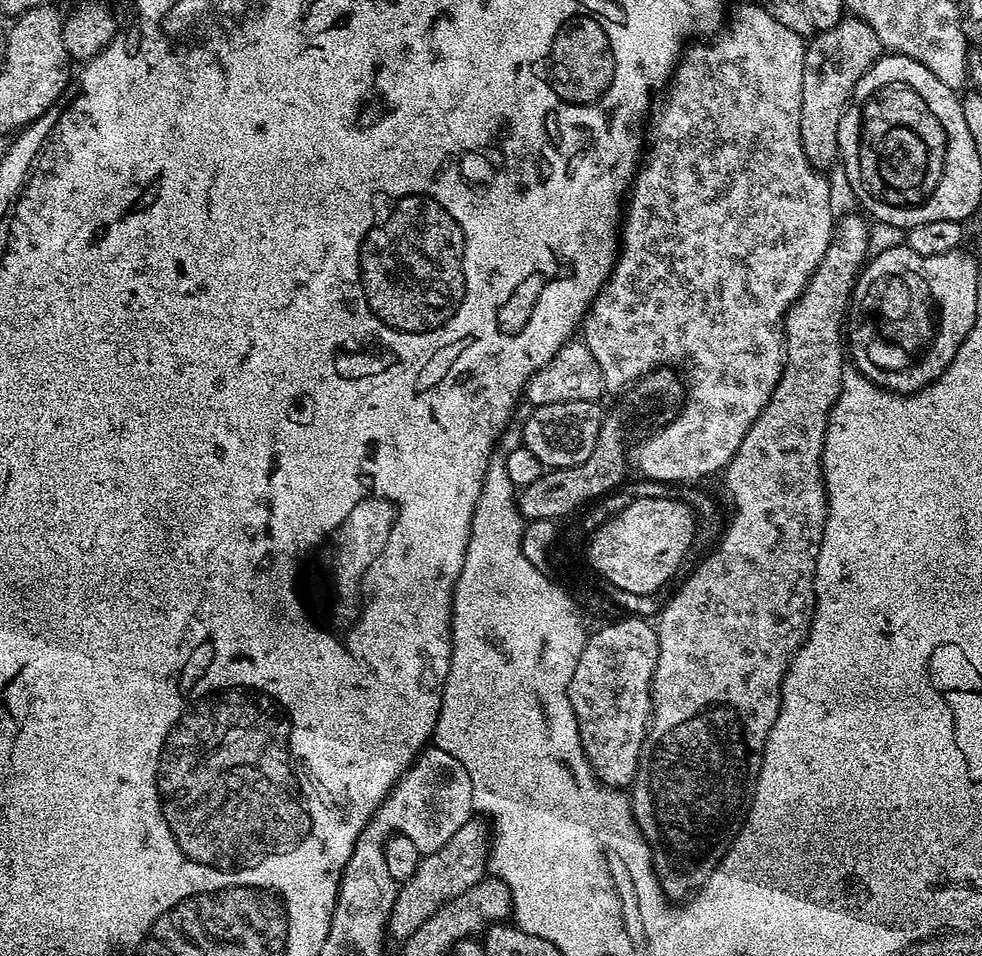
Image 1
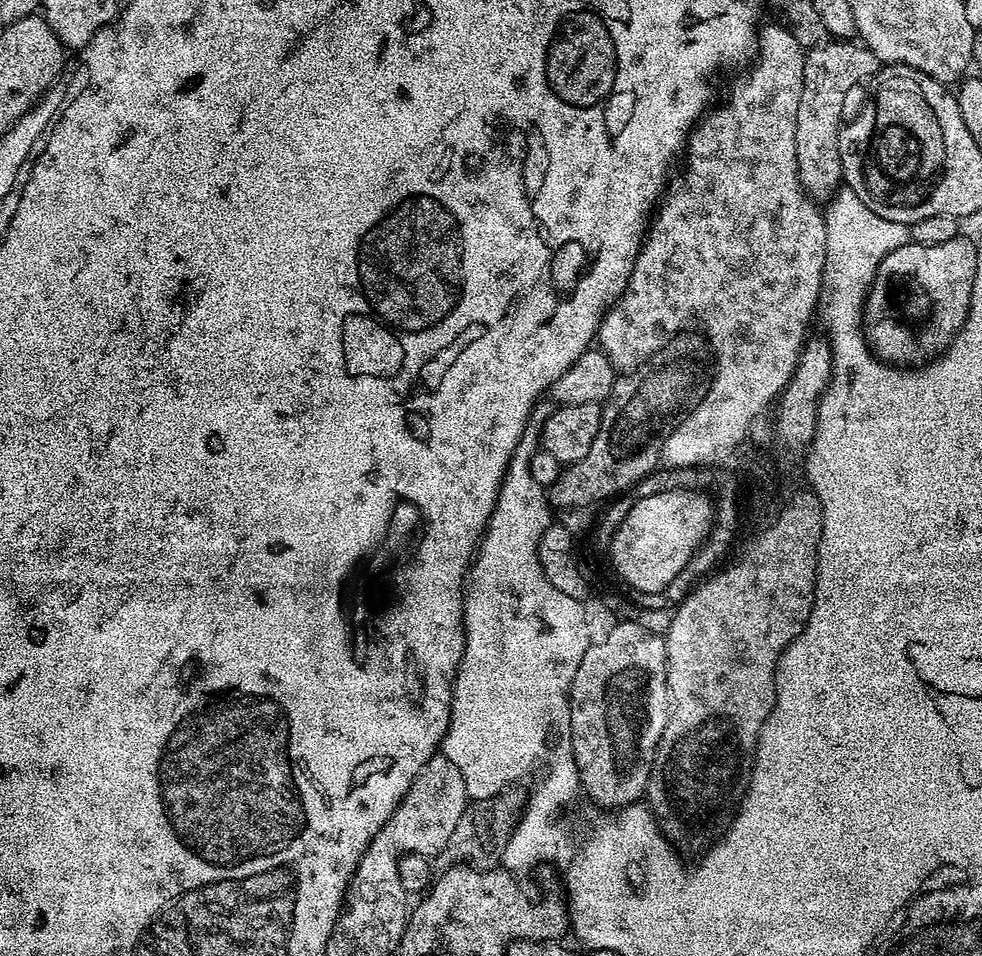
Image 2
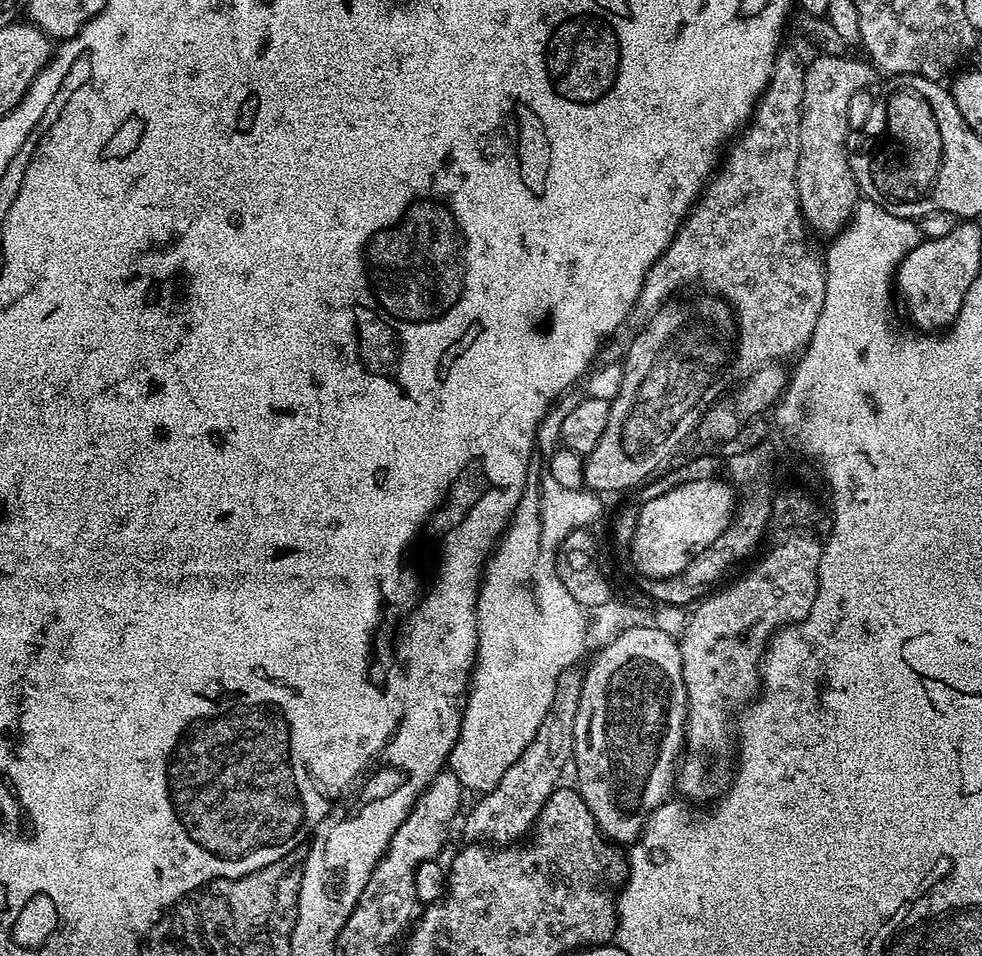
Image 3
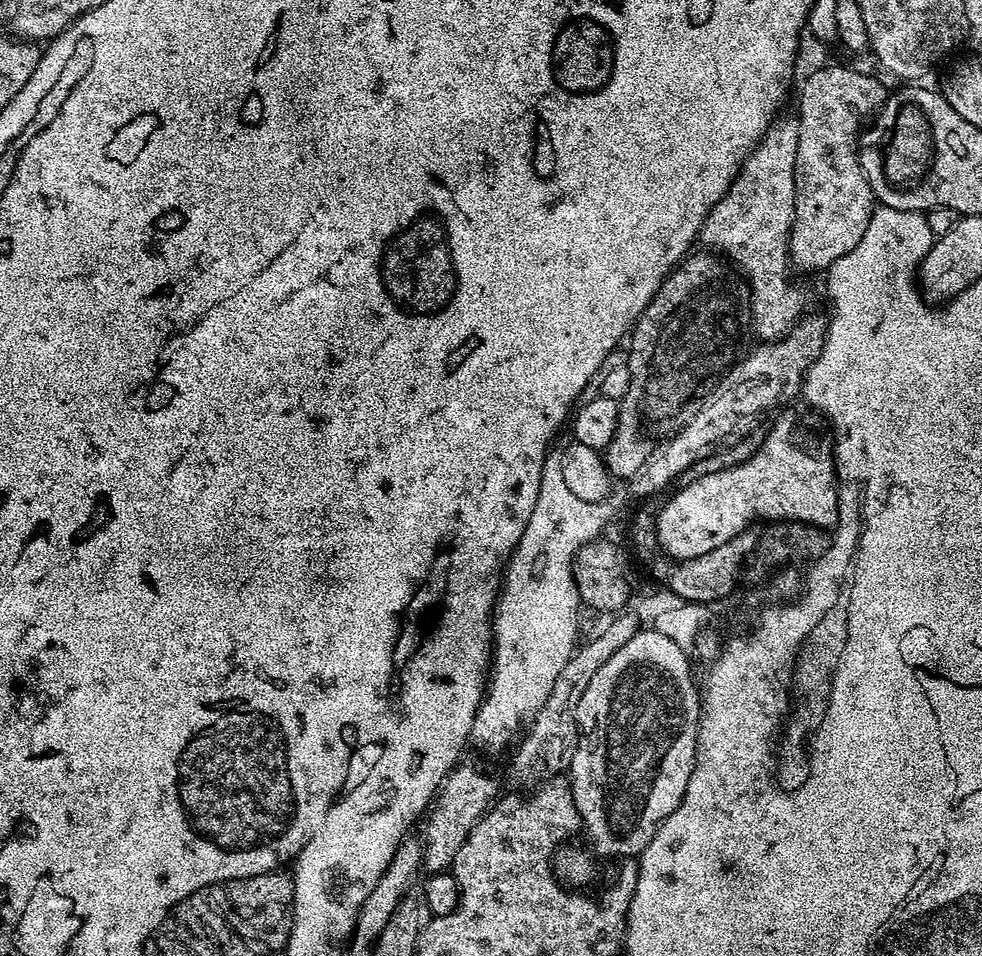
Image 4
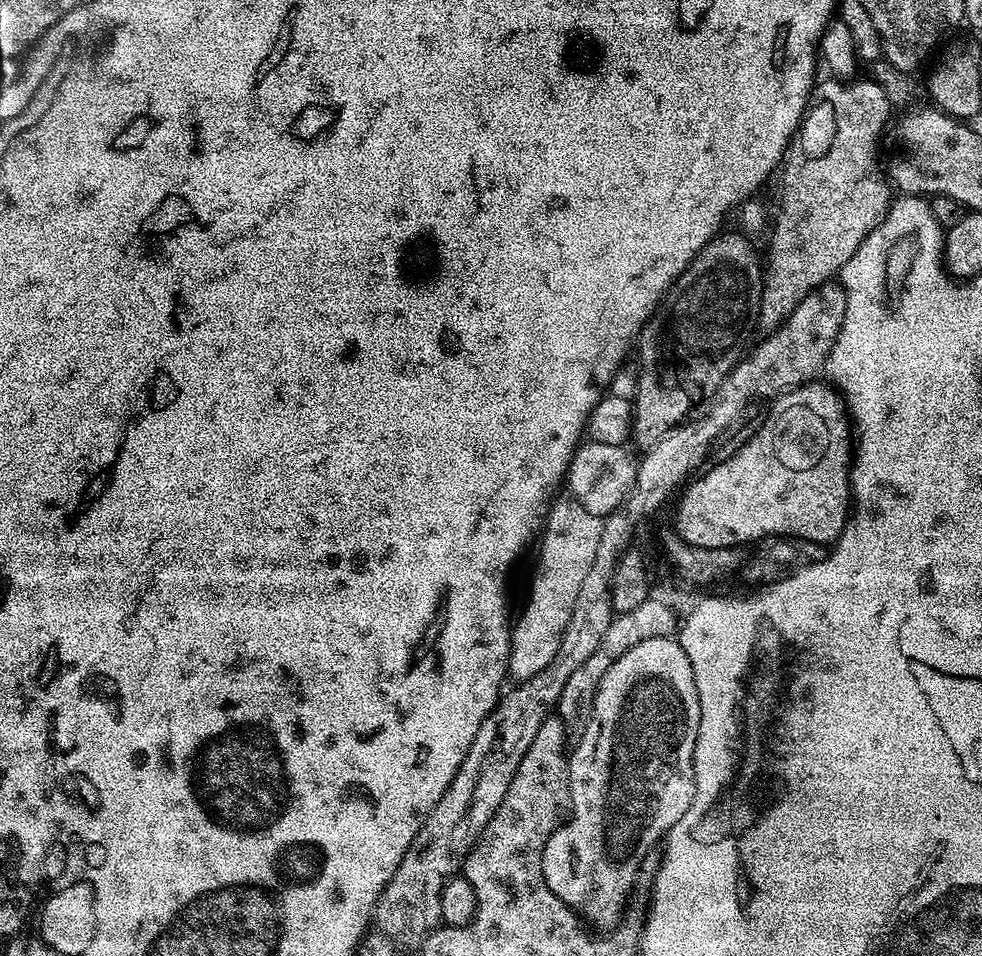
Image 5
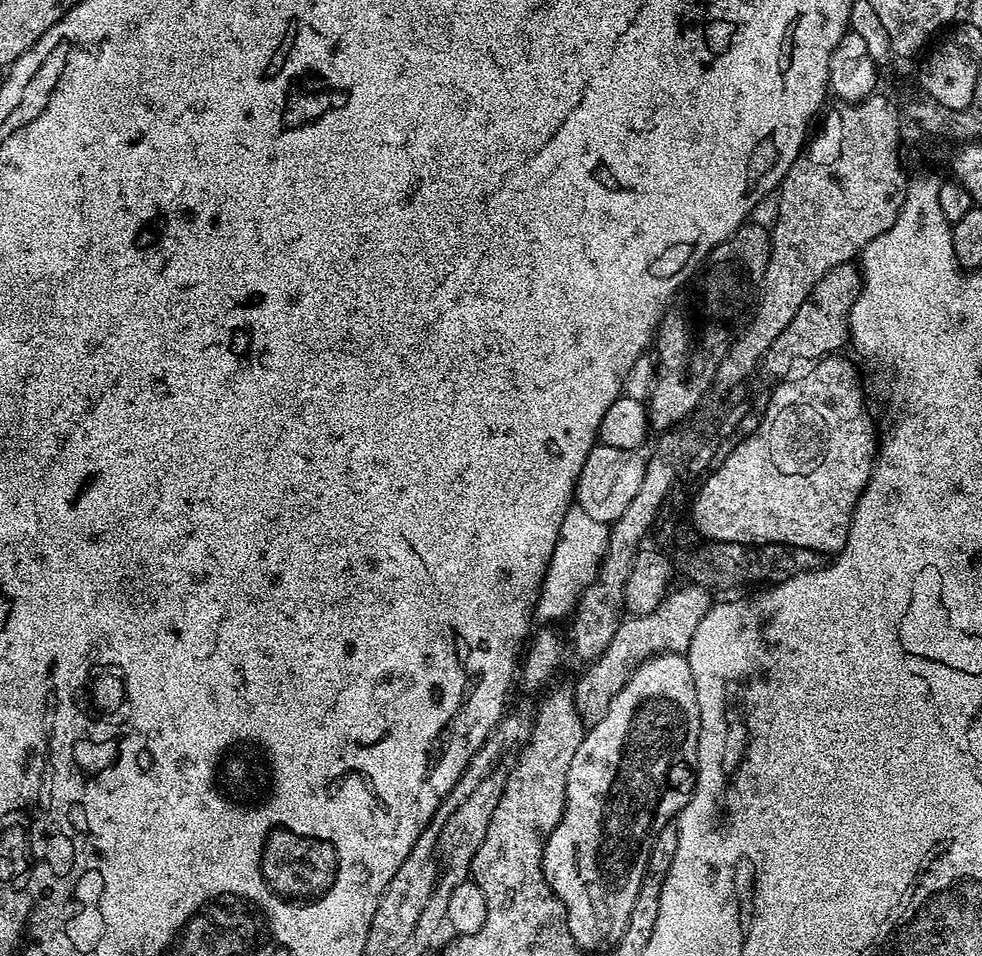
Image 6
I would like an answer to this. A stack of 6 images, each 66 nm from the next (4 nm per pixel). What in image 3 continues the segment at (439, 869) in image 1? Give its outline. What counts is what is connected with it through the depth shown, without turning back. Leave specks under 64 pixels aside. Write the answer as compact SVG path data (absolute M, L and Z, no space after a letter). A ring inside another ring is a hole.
M568 669L559 675L555 684L550 710L538 726L534 738L499 779L498 786L483 793L468 812L462 830L470 842L485 842L497 847L513 845L520 836L535 825L544 804L553 790L559 787L564 768L575 755L573 718L576 716L581 696L581 669Z

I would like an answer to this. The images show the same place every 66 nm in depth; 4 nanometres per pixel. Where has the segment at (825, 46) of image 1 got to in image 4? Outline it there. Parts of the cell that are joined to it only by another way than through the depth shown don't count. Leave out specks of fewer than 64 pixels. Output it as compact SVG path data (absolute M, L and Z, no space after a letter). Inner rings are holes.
M843 63L828 64L825 68L816 68L804 80L804 85L800 88L800 112L798 111L798 119L800 121L800 129L798 130L798 154L794 162L794 182L796 183L796 197L794 198L794 216L792 218L792 229L790 230L790 238L788 239L788 258L793 269L796 268L800 272L812 272L815 268L827 270L834 262L838 262L838 258L842 258L842 254L848 254L850 250L858 244L858 238L866 232L866 226L874 211L874 197L870 190L870 182L866 178L866 174L860 165L858 155L858 137L861 135L860 128L860 108L879 109L886 99L886 89L882 81L876 80L875 76L867 77L858 74L857 71L850 70Z

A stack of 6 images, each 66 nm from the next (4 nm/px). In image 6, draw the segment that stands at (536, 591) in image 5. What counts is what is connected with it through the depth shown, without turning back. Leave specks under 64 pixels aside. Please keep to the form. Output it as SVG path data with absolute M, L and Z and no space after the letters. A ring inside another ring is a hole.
M579 506L568 509L540 587L540 597L536 599L534 616L537 621L556 622L552 620L560 620L563 616L564 619L571 617L584 588L590 586L600 568L600 557L608 545L608 529L609 525L590 518L590 514L586 514L586 510Z

